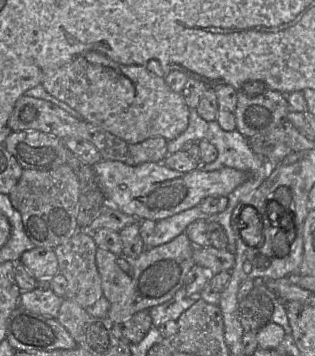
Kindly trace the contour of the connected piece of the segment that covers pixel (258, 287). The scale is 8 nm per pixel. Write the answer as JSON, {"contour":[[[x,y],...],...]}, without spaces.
{"contour":[[[255,281],[255,286],[249,294],[238,302],[238,319],[243,332],[257,333],[267,323],[271,322],[274,303],[278,302],[276,294],[268,287],[266,281]]]}

